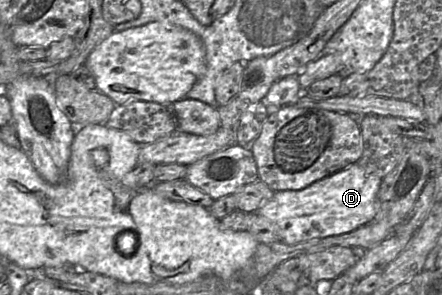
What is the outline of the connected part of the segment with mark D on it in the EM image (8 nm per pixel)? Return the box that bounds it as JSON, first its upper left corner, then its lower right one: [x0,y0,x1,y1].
[257,164,382,244]

